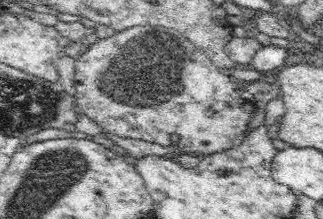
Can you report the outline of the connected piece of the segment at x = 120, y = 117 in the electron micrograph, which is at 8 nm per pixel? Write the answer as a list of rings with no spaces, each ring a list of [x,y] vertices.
[[[132,27],[123,31],[116,31],[114,36],[98,40],[95,44],[90,45],[85,53],[75,57],[75,97],[80,110],[86,113],[90,120],[93,120],[103,132],[108,134],[116,134],[120,138],[132,138],[132,140],[144,140],[144,142],[154,142],[160,146],[178,146],[184,152],[196,152],[200,156],[219,153],[228,149],[233,149],[241,145],[247,133],[250,131],[249,124],[255,111],[255,103],[245,100],[236,92],[238,85],[231,76],[224,76],[224,72],[220,72],[218,67],[212,68],[212,63],[208,64],[207,60],[198,60],[196,56],[204,54],[182,37],[177,31],[172,31],[162,27],[141,28]]]

